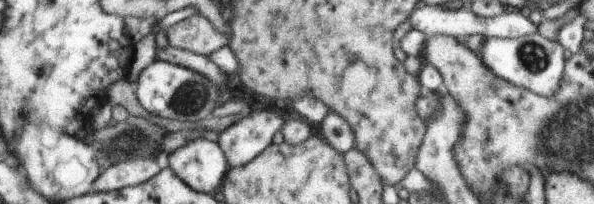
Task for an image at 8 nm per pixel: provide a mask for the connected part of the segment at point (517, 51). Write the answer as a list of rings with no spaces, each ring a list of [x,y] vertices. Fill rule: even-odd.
[[[538,32],[515,39],[488,37],[480,47],[481,60],[497,78],[541,97],[552,96],[560,87],[565,64],[562,56],[564,51],[561,44],[548,40]]]

